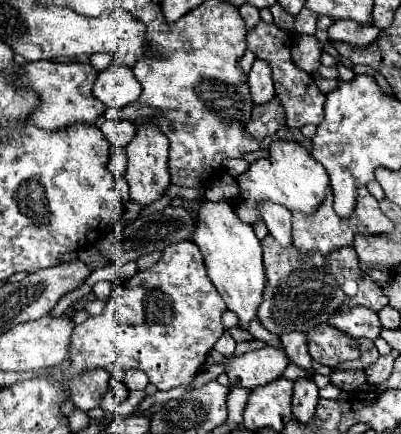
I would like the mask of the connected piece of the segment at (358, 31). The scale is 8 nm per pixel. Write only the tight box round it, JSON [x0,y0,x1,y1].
[328,21,382,47]

